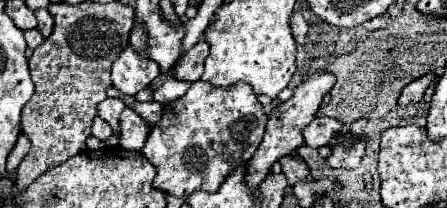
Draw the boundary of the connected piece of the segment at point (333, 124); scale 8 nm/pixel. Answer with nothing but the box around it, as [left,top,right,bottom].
[304,118,346,148]

